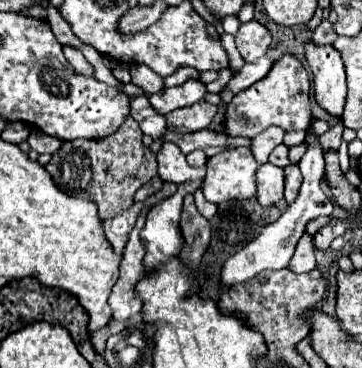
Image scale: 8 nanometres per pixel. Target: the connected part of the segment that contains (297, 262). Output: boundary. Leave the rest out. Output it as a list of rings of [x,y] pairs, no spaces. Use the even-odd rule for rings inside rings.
[[[304,234],[296,246],[296,252],[292,256],[292,262],[290,262],[290,270],[292,272],[310,272],[312,268],[316,266],[316,260],[314,260],[314,248],[312,248],[312,236]]]

